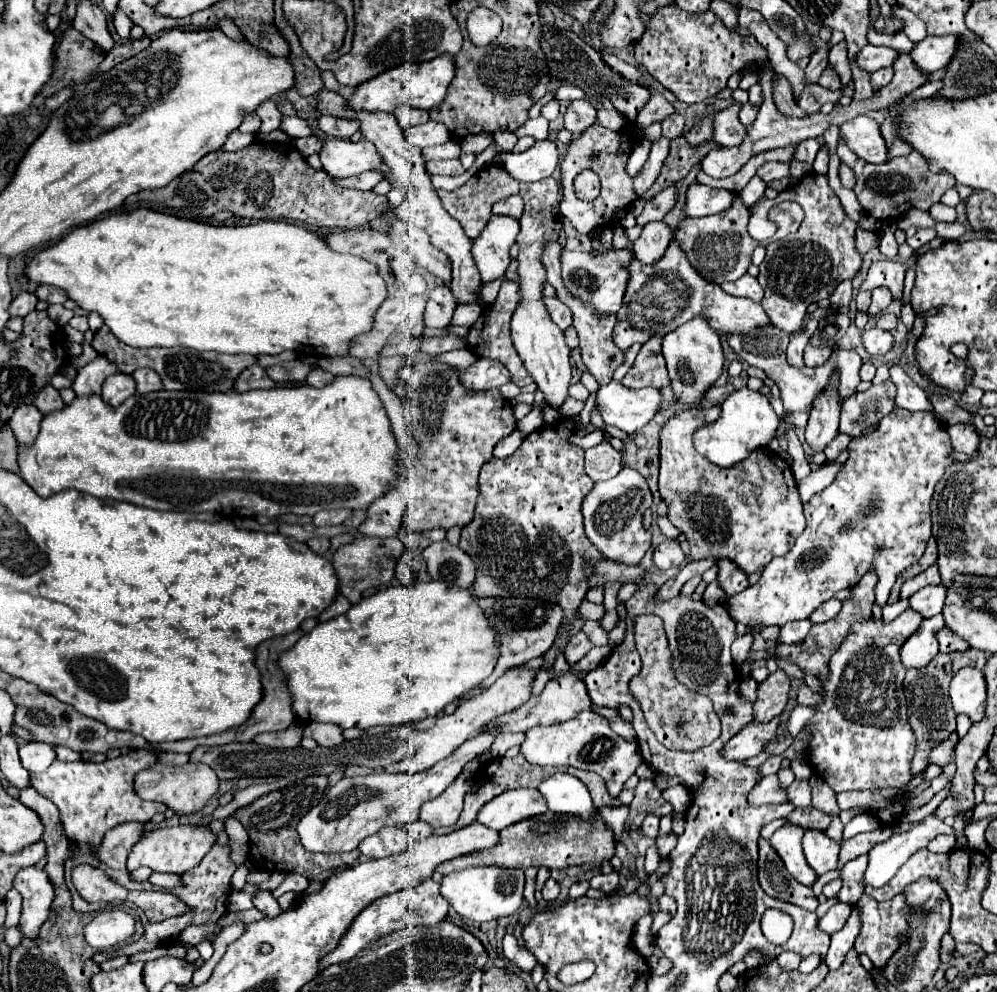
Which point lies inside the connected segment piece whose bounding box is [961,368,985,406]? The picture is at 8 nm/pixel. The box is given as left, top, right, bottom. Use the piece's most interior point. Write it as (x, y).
(971, 396)

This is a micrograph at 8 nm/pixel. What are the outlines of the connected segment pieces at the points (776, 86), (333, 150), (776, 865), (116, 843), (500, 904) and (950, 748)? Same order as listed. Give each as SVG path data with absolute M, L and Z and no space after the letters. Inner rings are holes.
M775 73L771 83L773 86L773 101L782 114L799 118L806 115L794 102L791 86L783 75Z
M327 140L321 154L323 170L329 176L347 178L347 176L359 176L369 170L381 170L383 158L375 150L375 144L367 140L349 142L349 140Z
M759 840L759 884L773 898L781 898L785 902L803 906L807 910L817 910L819 902L811 888L795 882L795 878L787 876L785 864L769 840Z
M139 822L115 826L115 830L109 830L107 838L103 838L103 846L99 848L99 860L113 870L125 870L125 860L131 848L141 840L141 834L143 824Z
M467 868L445 876L441 882L441 894L461 916L475 922L489 922L519 912L523 904L523 884L525 884L523 870Z
M957 732L949 734L945 740L941 740L937 746L929 752L929 764L935 764L939 768L947 766L949 762L955 762L955 746L957 746Z

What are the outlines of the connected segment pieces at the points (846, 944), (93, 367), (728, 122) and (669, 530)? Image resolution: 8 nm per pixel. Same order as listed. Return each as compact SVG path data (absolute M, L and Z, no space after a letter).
M853 906L847 926L843 926L843 930L839 930L839 934L831 936L831 946L829 946L829 952L825 958L825 964L829 966L829 970L835 970L841 966L845 954L853 948L853 942L855 942L859 930L861 930L861 910L857 906Z
M93 360L89 362L75 378L73 382L73 390L77 394L77 398L83 398L85 394L87 396L93 396L93 394L99 394L101 392L101 384L105 378L113 376L117 372L115 364L107 362L107 360Z
M731 104L715 118L713 140L717 140L723 146L735 146L743 142L743 136L747 134L747 126L739 122L739 110L741 110L741 104Z
M658 516L657 524L661 532L663 532L667 538L671 538L671 540L677 540L677 538L679 538L679 534L681 534L681 532L673 526L667 517Z

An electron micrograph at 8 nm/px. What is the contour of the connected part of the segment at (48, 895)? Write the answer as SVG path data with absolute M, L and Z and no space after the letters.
M29 866L15 876L13 888L17 888L23 896L23 912L19 920L23 936L37 938L39 926L49 916L49 906L53 902L53 886L43 870Z

